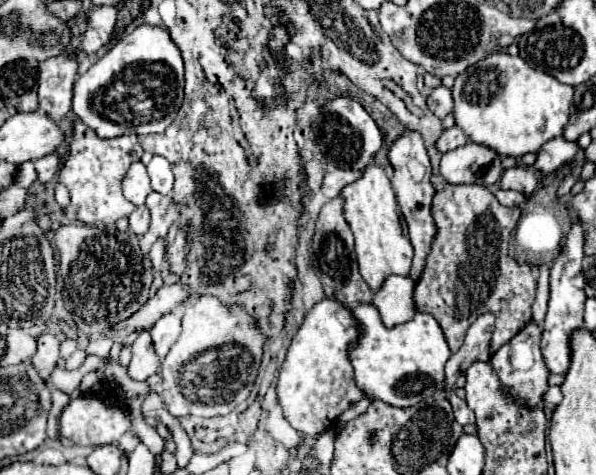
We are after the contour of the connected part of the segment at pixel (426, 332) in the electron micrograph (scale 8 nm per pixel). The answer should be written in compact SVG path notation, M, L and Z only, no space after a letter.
M362 304L354 308L352 314L360 322L360 340L350 352L358 388L366 390L370 398L378 398L398 408L444 396L444 366L452 352L432 314L416 312L410 322L394 328L382 326L378 310L374 310L372 304Z

